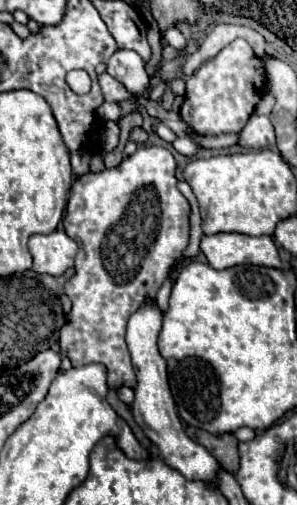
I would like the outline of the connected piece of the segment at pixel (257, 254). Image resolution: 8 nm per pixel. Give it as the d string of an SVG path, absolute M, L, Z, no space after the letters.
M247 234L203 236L201 252L207 256L209 264L215 270L239 264L281 268L279 252L271 236L247 236Z

